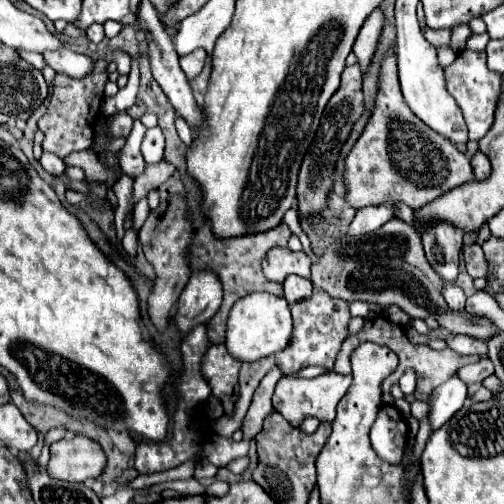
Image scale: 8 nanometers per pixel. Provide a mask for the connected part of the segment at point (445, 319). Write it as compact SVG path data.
M392 218L376 232L354 236L332 244L324 256L312 264L312 282L316 288L328 292L332 298L340 300L364 300L374 302L382 308L396 304L412 318L432 316L440 326L454 334L466 334L472 338L488 340L498 330L484 318L468 316L466 312L452 312L440 294L440 286L424 286L424 280L440 280L424 258L422 240L416 228L400 218Z

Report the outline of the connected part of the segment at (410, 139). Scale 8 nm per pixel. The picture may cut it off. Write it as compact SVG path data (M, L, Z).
M388 52L380 70L376 110L346 158L348 202L354 208L364 208L370 204L392 204L400 200L410 208L422 208L444 192L472 180L474 172L466 154L458 152L452 142L444 140L444 136L432 132L404 102L398 84L396 58Z

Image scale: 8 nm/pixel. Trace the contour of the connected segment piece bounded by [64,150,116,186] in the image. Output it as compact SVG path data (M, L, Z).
M92 150L74 152L74 154L70 154L70 156L64 158L64 164L68 164L68 166L80 166L84 170L84 174L86 174L88 180L100 180L100 182L106 182L108 186L112 186L116 182L116 178L112 178L114 174L100 164L98 156Z

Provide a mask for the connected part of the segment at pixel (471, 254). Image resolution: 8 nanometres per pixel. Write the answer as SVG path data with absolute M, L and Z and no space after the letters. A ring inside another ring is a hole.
M472 244L472 246L466 246L462 252L464 252L468 274L472 278L484 278L486 276L486 260L484 260L482 248L478 244Z

